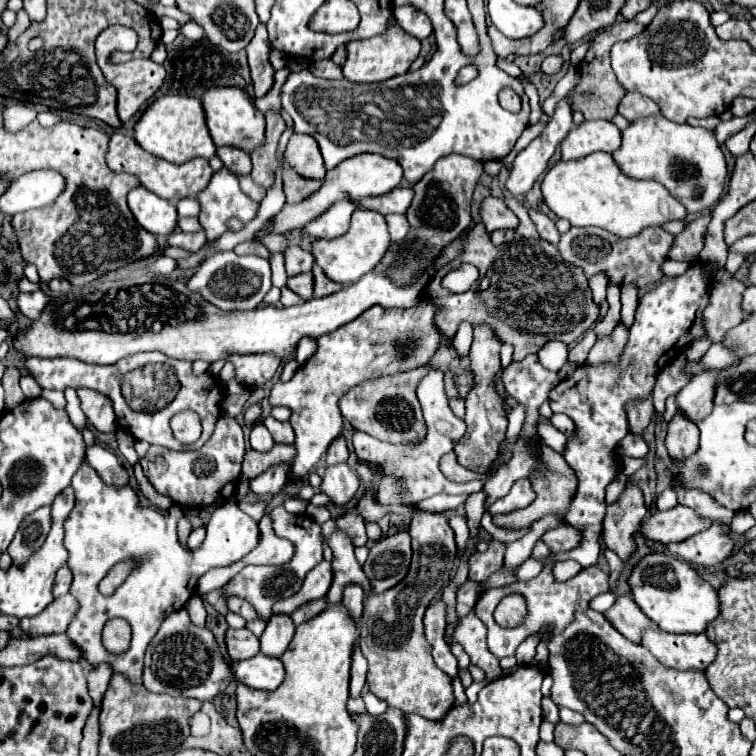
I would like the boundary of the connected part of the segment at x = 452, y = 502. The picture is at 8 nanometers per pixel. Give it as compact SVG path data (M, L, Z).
M438 494L432 496L428 500L422 502L422 508L426 510L436 510L436 512L448 512L448 510L456 510L466 502L468 494L458 494L458 496L448 496L448 494Z

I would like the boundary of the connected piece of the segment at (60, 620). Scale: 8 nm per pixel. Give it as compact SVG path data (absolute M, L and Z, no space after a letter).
M66 594L62 598L56 598L54 604L48 606L42 614L34 618L22 618L20 628L28 636L46 636L46 634L66 632L76 612L78 612L78 602L74 600L74 596Z

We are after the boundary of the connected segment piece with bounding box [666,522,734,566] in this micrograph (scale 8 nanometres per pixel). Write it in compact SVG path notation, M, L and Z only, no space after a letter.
M714 522L708 530L694 534L688 540L668 544L666 548L672 556L678 556L690 564L714 566L724 562L732 554L734 544L722 534L722 526Z

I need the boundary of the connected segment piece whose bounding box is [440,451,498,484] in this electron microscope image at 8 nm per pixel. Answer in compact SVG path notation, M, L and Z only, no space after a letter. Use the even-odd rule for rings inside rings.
M452 451L450 453L445 454L440 460L440 469L442 473L449 480L458 482L458 483L466 483L475 479L480 480L483 484L485 484L488 480L490 480L497 472L498 469L494 470L492 474L479 474L473 471L470 471L463 466L461 466L456 459L455 453Z

